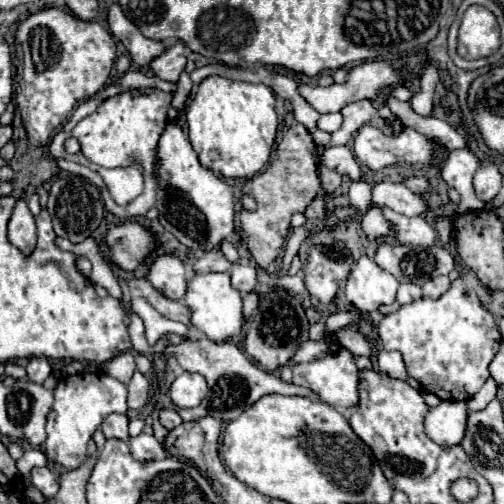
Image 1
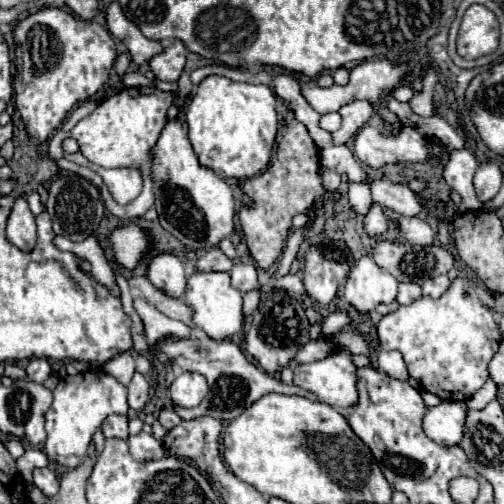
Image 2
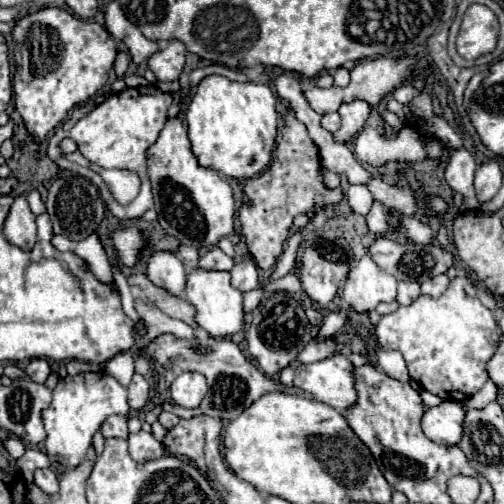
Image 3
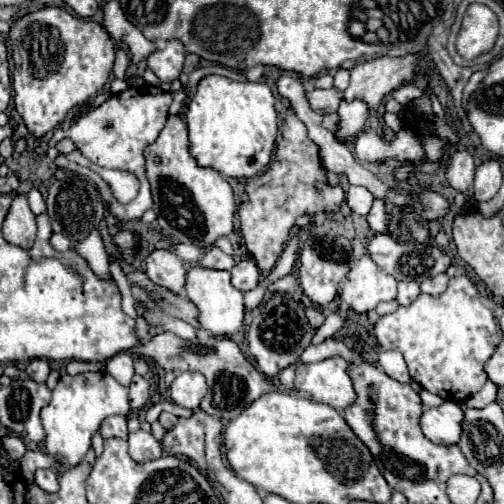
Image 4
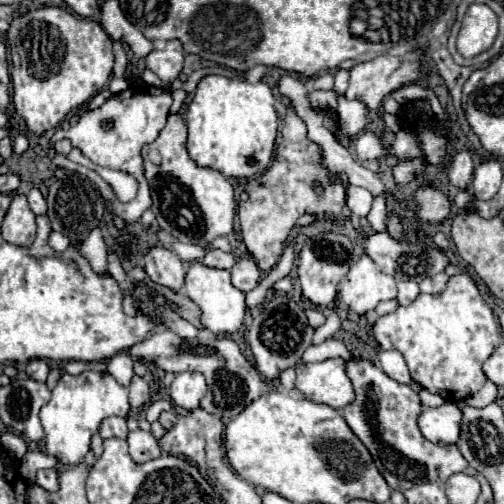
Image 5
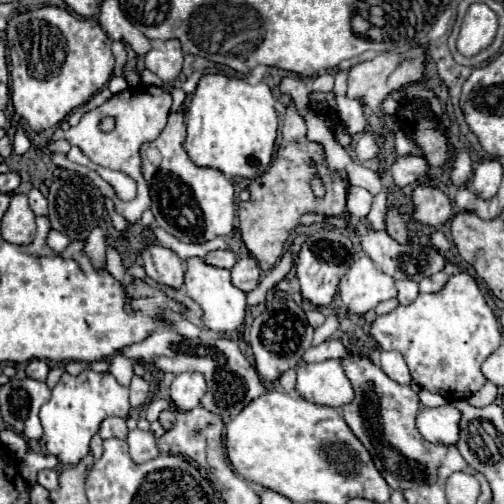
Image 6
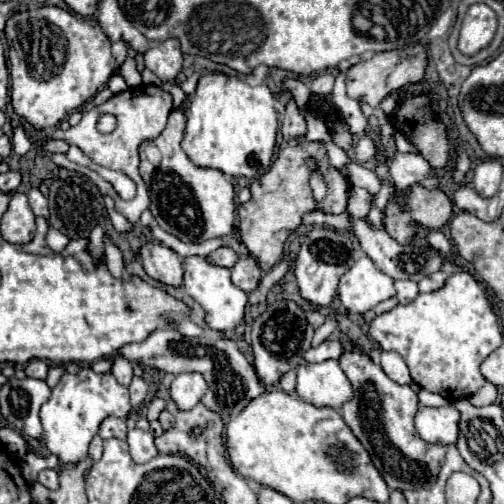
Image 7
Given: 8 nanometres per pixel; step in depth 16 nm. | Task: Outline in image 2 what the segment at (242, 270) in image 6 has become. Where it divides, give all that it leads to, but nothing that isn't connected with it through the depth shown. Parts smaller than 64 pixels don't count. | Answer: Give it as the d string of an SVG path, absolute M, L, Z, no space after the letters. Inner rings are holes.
M236 262L230 270L232 274L232 286L236 290L240 290L242 294L254 290L258 286L258 276L256 276L256 268L250 262Z

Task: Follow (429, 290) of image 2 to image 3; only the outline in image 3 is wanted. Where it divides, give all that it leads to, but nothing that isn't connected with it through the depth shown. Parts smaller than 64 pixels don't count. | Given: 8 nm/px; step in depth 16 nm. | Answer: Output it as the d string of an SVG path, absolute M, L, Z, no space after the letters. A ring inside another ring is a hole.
M446 274L434 276L434 278L430 278L430 280L426 280L426 282L422 284L422 294L428 294L428 296L436 298L436 296L440 296L440 294L448 288L448 284L450 284L450 280L448 280Z

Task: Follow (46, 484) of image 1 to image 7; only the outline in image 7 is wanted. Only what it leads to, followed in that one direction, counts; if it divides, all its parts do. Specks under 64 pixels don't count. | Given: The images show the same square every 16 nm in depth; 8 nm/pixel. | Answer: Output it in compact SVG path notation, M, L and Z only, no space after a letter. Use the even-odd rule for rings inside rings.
M42 470L38 474L38 482L42 486L46 486L48 490L56 490L58 488L58 472L56 470Z

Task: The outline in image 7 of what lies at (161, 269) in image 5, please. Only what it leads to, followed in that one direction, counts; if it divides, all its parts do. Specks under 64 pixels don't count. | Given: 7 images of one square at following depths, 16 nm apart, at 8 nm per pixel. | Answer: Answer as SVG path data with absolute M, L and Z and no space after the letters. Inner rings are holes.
M146 242L140 256L142 256L142 266L150 278L166 286L176 286L176 288L182 286L182 276L184 276L182 258L174 250L158 242Z

